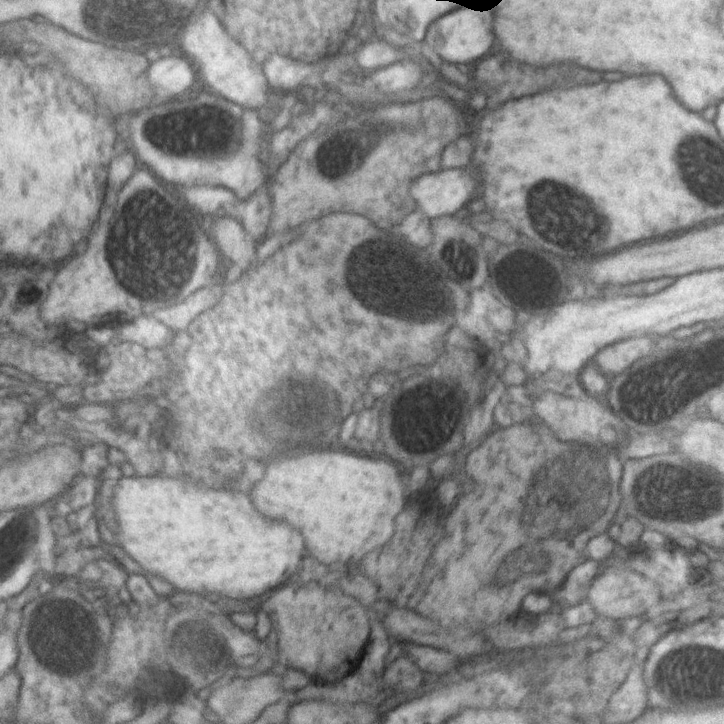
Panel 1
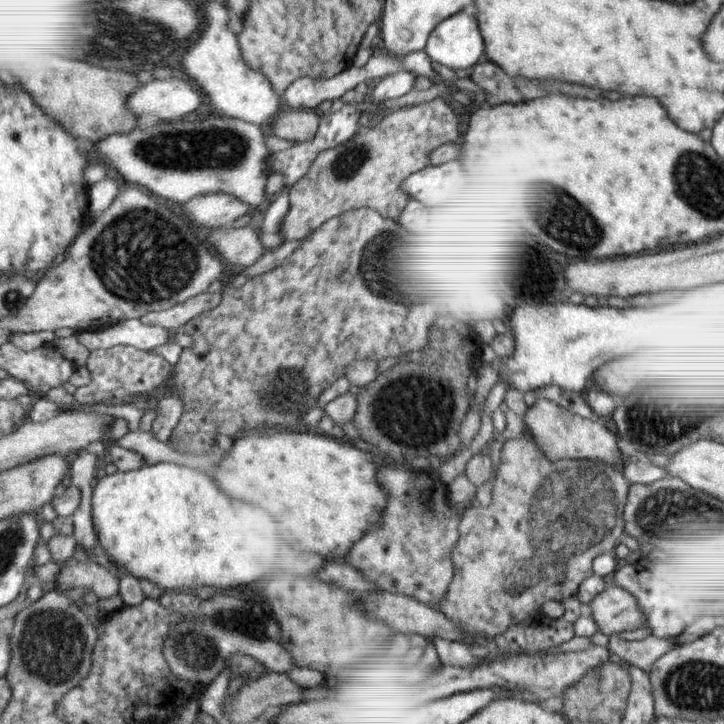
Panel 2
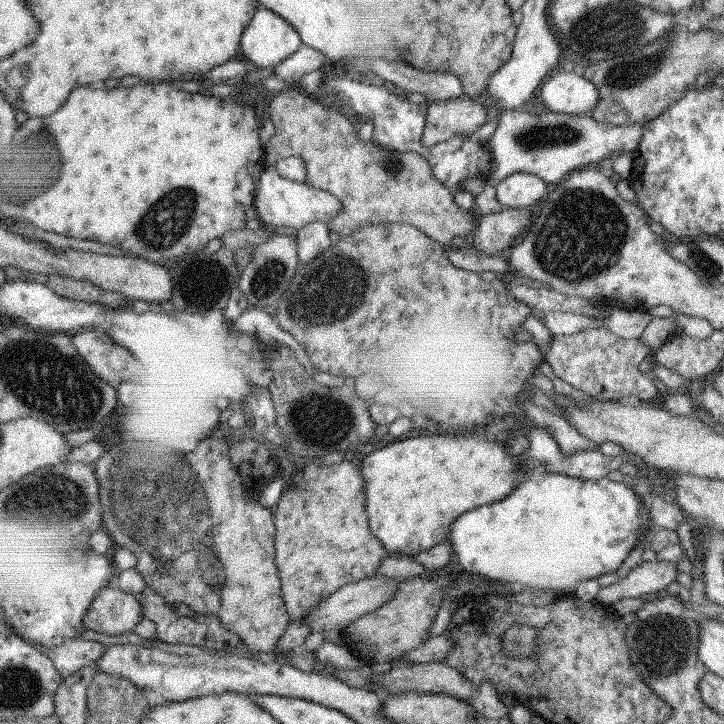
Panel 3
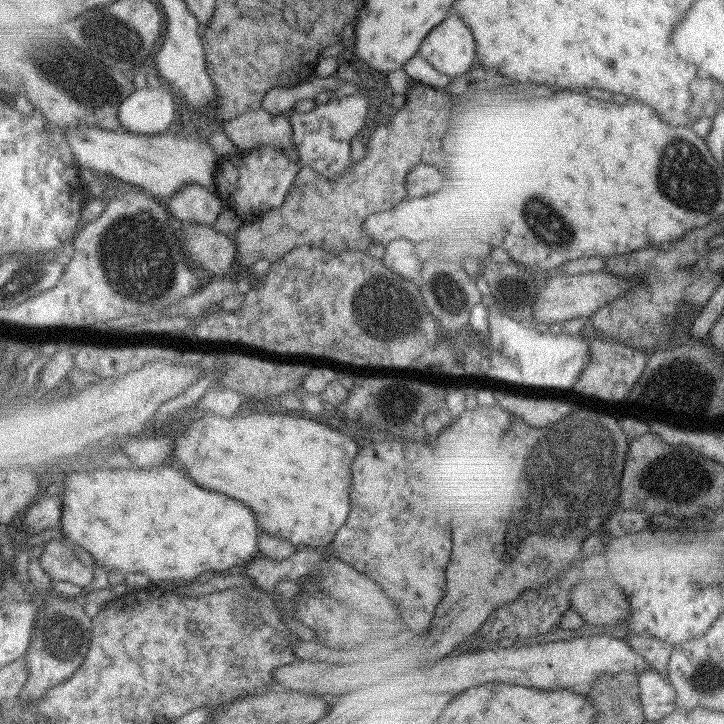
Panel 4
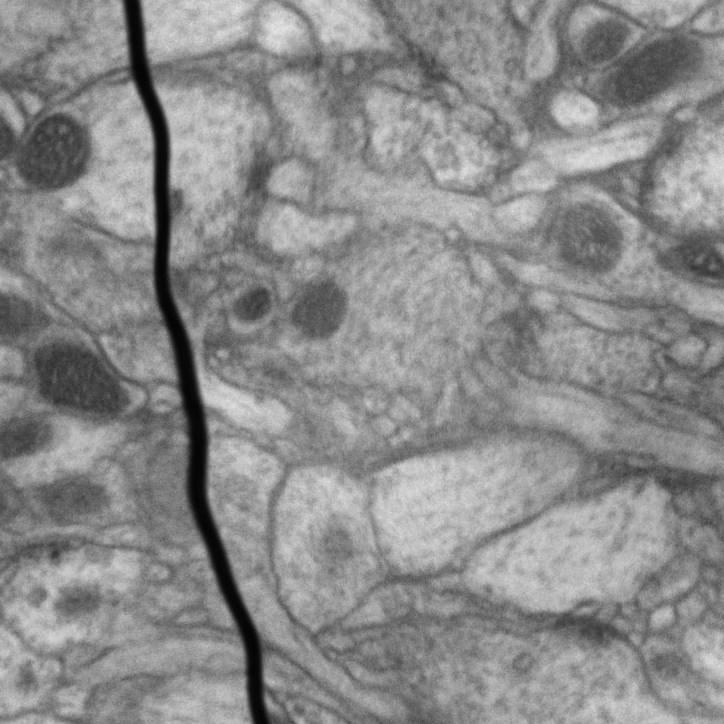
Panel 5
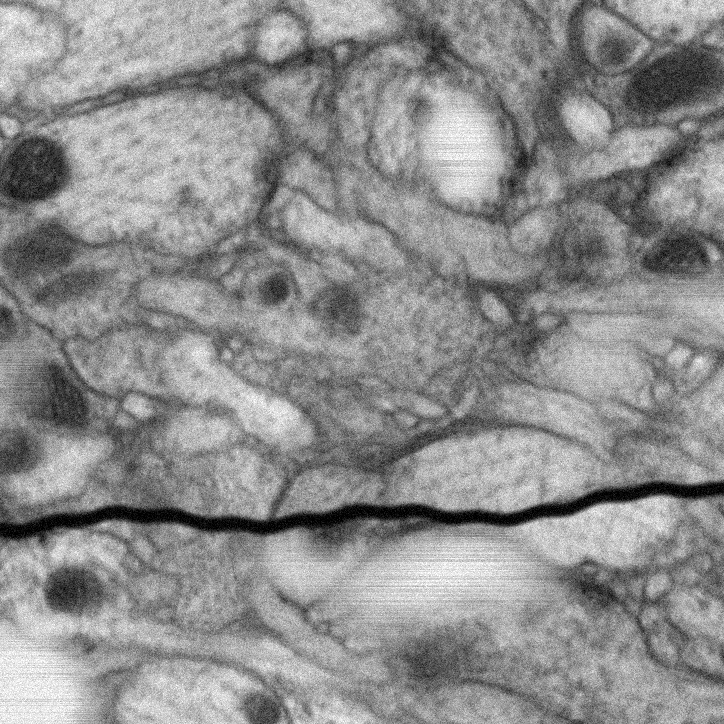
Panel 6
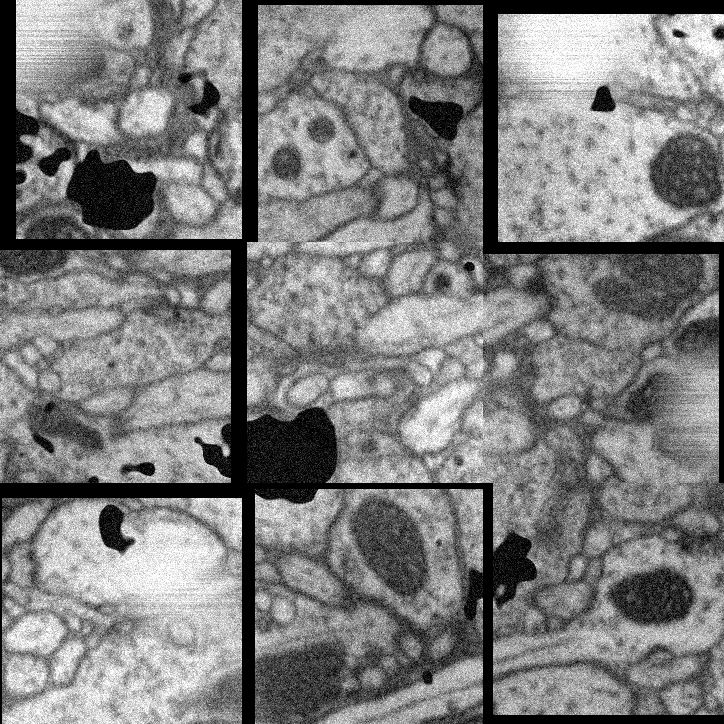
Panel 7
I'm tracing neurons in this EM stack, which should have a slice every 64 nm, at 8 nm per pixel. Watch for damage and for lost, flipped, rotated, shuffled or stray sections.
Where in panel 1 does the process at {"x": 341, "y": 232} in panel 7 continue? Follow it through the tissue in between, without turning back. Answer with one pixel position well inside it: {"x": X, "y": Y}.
{"x": 441, "y": 194}

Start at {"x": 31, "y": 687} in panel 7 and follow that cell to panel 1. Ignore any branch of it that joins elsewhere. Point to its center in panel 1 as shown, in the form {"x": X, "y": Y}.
{"x": 5, "y": 698}

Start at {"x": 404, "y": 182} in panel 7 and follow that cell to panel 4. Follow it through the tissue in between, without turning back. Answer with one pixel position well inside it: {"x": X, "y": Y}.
{"x": 422, "y": 180}

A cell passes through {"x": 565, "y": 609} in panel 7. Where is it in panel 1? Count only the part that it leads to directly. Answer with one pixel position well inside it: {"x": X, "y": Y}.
{"x": 621, "y": 594}

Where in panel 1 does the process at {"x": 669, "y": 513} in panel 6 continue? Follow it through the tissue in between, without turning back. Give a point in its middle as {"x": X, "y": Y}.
{"x": 203, "y": 539}

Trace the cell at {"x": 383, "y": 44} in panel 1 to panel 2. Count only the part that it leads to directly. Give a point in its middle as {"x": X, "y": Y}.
{"x": 306, "y": 94}

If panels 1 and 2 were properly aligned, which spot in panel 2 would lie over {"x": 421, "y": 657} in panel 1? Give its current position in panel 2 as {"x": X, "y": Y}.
{"x": 452, "y": 653}

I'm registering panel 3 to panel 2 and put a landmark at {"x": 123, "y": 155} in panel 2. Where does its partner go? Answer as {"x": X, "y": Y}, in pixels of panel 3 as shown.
{"x": 594, "y": 140}

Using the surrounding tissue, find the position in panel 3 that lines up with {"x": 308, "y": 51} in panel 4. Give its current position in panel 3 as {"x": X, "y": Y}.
{"x": 414, "y": 40}

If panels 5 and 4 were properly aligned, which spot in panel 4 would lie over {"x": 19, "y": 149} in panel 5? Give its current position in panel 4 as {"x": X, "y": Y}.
{"x": 716, "y": 169}

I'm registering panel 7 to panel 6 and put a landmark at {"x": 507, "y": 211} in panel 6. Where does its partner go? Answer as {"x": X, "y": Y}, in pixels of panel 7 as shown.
{"x": 233, "y": 194}

